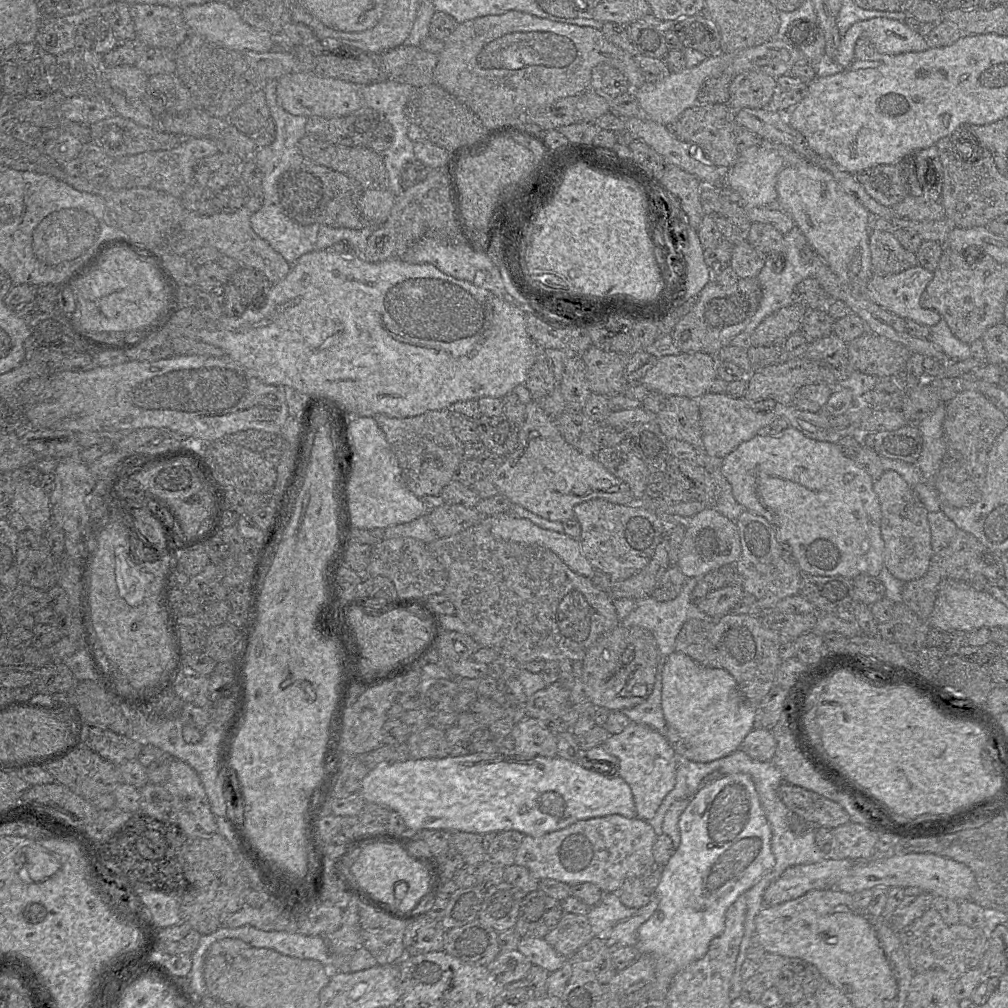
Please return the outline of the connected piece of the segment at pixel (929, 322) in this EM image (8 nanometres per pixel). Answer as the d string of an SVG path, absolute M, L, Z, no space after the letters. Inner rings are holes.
M919 264L896 274L874 274L866 286L866 294L873 302L885 310L903 319L911 319L917 323L932 327L941 320L942 316L936 310L922 308L920 297L933 279L933 275L933 271L929 271Z

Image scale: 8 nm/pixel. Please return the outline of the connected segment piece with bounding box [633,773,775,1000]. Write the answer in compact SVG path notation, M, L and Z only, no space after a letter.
M730 774L705 782L680 816L679 831L680 844L662 867L661 880L654 891L658 907L638 930L636 948L640 954L650 955L655 966L654 980L633 992L641 993L645 1000L666 999L674 977L691 963L703 958L711 941L723 932L729 906L775 866L771 851L771 828L754 783L747 774Z

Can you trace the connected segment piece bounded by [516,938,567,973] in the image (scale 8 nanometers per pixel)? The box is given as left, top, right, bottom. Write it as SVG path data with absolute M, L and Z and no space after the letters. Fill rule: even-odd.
M522 938L517 949L534 966L553 973L561 969L567 959L560 955L544 938Z

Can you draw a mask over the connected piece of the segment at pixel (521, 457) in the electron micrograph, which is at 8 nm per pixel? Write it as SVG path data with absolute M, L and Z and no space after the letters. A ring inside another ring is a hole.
M537 401L526 405L526 419L519 428L518 445L502 464L487 474L499 494L507 497L513 505L519 505L537 516L554 522L566 522L575 518L574 507L592 499L604 499L613 504L629 505L636 503L627 483L611 474L597 458L590 458L569 445Z

